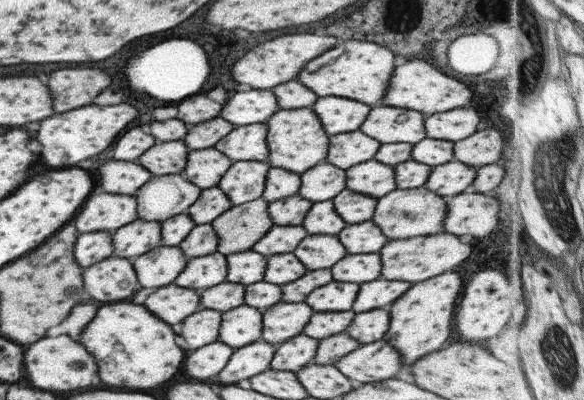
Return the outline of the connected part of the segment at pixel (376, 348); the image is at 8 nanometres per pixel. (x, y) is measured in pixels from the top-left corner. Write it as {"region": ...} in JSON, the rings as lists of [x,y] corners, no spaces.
{"region":[[[384,341],[366,343],[344,355],[334,367],[348,379],[370,383],[394,377],[402,367],[402,357]]]}

